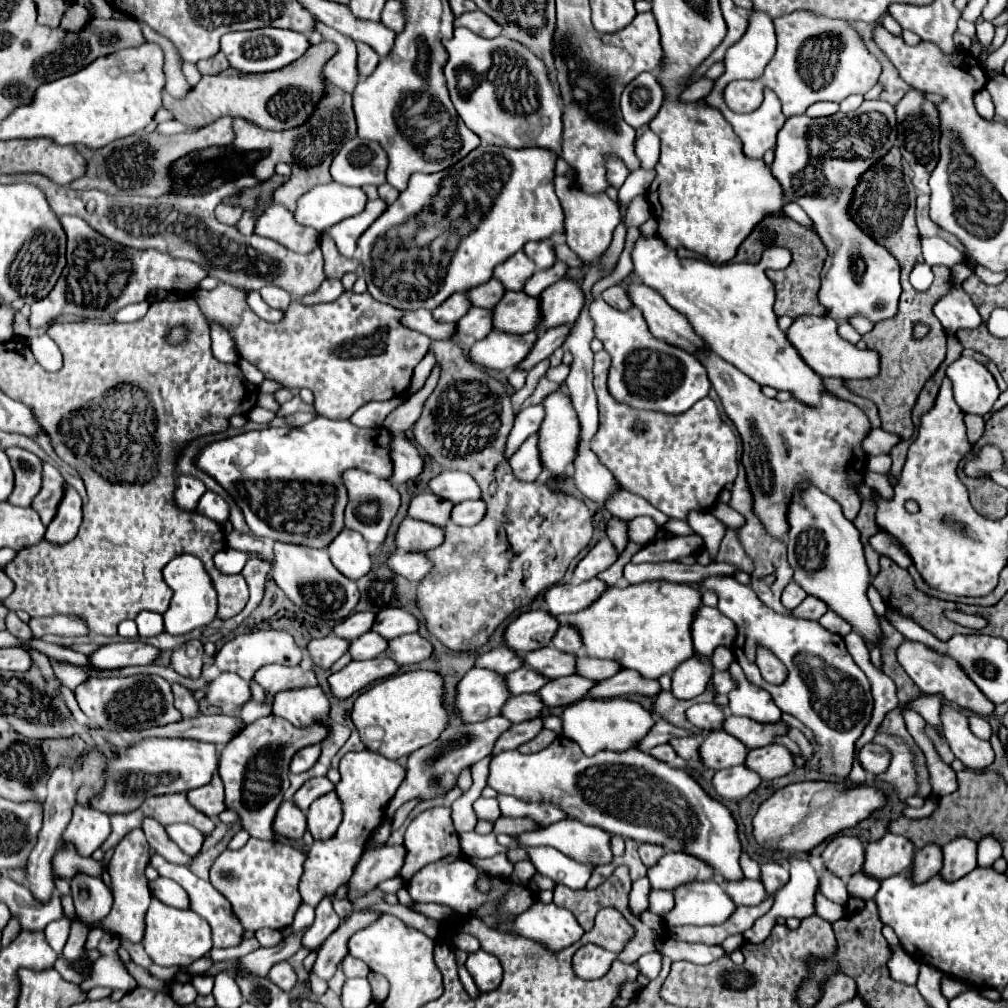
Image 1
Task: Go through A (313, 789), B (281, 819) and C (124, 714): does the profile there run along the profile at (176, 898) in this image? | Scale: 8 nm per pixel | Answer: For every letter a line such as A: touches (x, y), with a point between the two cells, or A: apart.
A: apart
B: apart
C: apart

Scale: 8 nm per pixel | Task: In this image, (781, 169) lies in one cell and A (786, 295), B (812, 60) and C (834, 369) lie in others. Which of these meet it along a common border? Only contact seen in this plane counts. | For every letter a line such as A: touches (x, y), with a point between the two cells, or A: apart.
A: touches (821, 268)
B: touches (795, 115)
C: touches (830, 317)

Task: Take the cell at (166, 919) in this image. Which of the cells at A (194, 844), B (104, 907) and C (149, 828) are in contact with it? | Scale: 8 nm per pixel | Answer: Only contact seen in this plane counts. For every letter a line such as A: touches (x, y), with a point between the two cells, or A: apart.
A: apart
B: apart
C: apart

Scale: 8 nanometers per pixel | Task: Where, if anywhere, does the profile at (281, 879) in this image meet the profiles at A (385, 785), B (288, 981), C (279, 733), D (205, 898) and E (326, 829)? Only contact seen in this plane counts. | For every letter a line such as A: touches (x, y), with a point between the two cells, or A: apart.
A: touches (300, 877)
B: apart
C: touches (262, 838)
D: touches (228, 902)
E: apart

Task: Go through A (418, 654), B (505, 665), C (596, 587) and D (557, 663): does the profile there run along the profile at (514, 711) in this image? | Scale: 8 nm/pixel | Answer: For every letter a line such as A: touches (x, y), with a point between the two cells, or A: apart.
A: apart
B: apart
C: apart
D: apart

